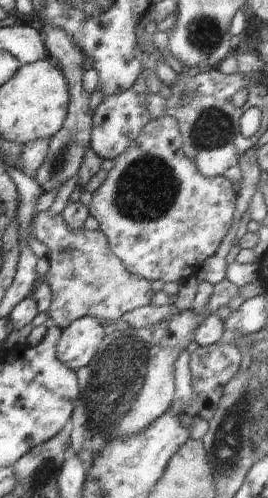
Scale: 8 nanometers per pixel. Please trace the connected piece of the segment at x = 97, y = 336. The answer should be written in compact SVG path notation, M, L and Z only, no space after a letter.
M82 317L64 327L56 345L60 362L74 372L87 367L106 336L105 326L94 317Z

